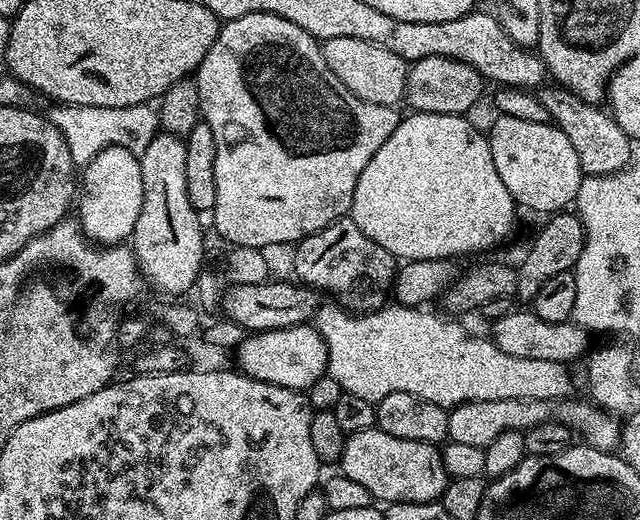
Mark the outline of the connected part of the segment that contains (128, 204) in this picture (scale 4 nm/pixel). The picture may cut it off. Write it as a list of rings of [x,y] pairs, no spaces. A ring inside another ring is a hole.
[[[108,144],[98,149],[100,152],[88,159],[81,172],[81,191],[77,196],[77,219],[83,227],[83,235],[88,240],[100,246],[119,246],[123,240],[134,233],[137,226],[137,218],[141,214],[141,202],[143,201],[143,183],[141,182],[141,166],[139,157],[135,156],[127,148],[116,144]]]

